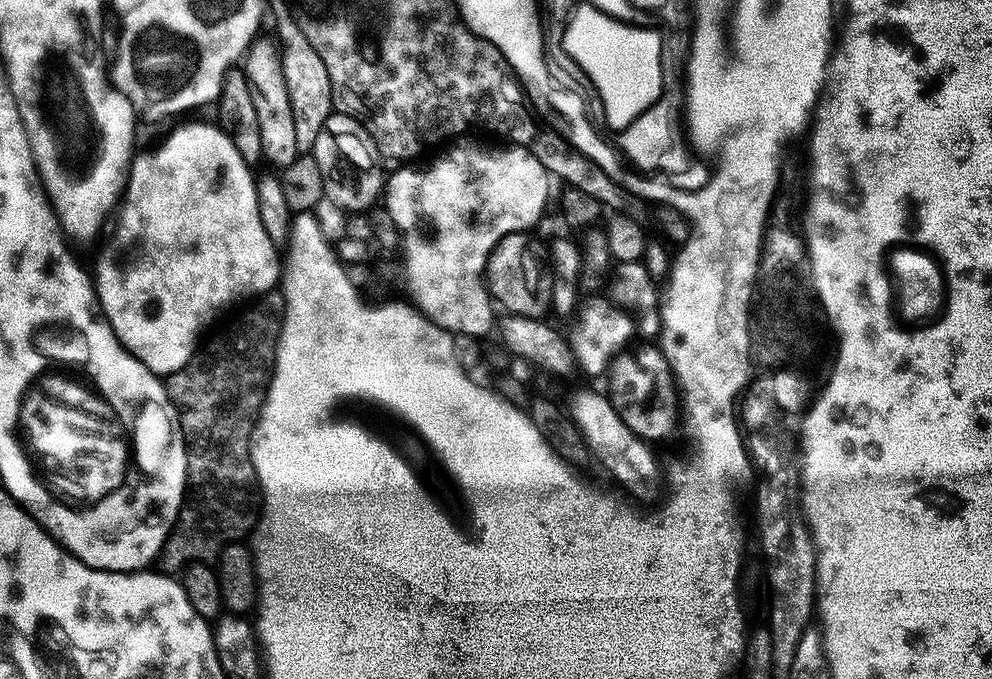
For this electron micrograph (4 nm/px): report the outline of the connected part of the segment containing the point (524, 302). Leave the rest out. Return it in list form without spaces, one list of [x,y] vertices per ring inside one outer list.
[[[528,232],[506,234],[488,256],[488,264],[483,275],[488,276],[487,291],[497,305],[505,309],[505,313],[513,316],[525,316],[531,320],[540,320],[549,315],[552,307],[552,291],[556,279],[552,277],[552,261],[547,243],[539,244],[531,240]]]

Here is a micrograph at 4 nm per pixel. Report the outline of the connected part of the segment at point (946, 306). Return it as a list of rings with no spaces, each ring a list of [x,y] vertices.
[[[892,240],[888,248],[880,251],[880,264],[885,269],[885,281],[888,283],[888,316],[904,325],[908,334],[944,325],[946,314],[952,309],[952,279],[946,270],[944,256],[939,256],[936,248],[921,246],[917,240]]]

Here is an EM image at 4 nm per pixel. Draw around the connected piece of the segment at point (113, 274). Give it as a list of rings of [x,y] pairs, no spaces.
[[[180,124],[157,148],[152,148],[141,156],[140,153],[133,155],[126,171],[126,183],[122,188],[124,201],[119,201],[114,212],[116,225],[112,228],[112,237],[109,238],[108,244],[97,250],[96,265],[90,268],[100,310],[119,338],[120,344],[134,358],[138,358],[138,362],[145,364],[151,372],[161,378],[167,378],[171,372],[186,367],[197,351],[196,339],[199,338],[200,331],[223,308],[230,307],[235,300],[240,300],[243,296],[259,297],[265,292],[271,292],[282,280],[281,253],[274,246],[274,242],[270,242],[270,234],[266,234],[265,228],[262,227],[262,218],[258,218],[257,177],[252,176],[253,169],[244,161],[242,154],[238,154],[234,142],[224,133],[223,128],[212,124]]]

